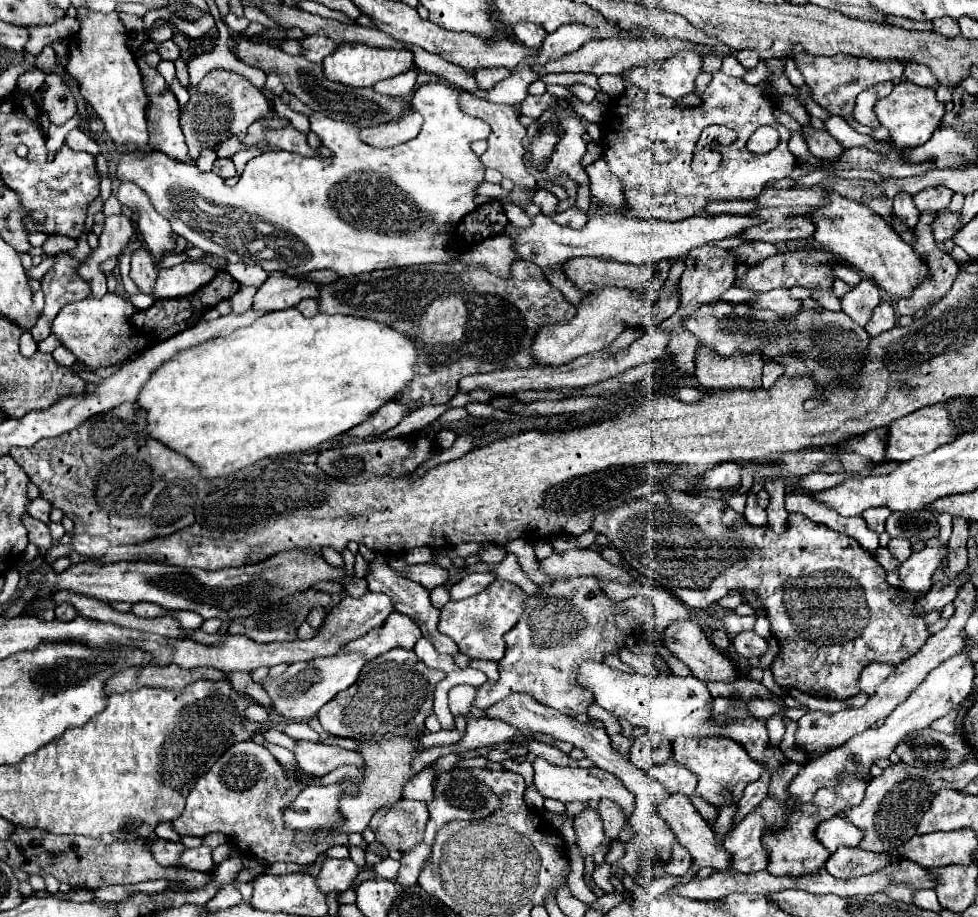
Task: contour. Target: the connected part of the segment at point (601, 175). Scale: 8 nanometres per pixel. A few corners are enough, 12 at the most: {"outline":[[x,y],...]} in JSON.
{"outline":[[603,159],[591,163],[591,195],[617,209],[625,207],[621,181]]}

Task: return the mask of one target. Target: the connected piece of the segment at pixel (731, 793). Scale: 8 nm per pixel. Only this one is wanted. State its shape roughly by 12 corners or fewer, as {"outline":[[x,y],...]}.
{"outline":[[679,737],[673,759],[697,775],[697,795],[737,805],[761,777],[739,743]]}

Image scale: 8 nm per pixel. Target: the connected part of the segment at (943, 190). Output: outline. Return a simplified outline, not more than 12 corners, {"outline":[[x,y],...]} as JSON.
{"outline":[[947,187],[919,191],[913,201],[919,211],[945,209],[951,201]]}

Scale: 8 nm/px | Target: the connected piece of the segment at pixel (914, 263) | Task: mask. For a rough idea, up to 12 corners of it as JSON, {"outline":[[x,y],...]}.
{"outline":[[839,193],[815,211],[815,241],[897,299],[929,277],[869,207]]}

